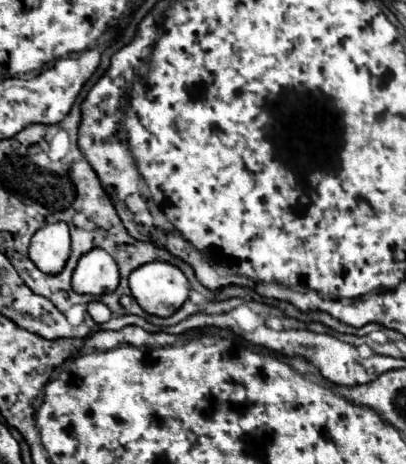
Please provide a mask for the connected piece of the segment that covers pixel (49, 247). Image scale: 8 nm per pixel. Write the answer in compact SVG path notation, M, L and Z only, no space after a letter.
M63 221L47 223L45 227L37 229L31 237L29 259L47 275L59 273L63 269L71 251L69 227Z

